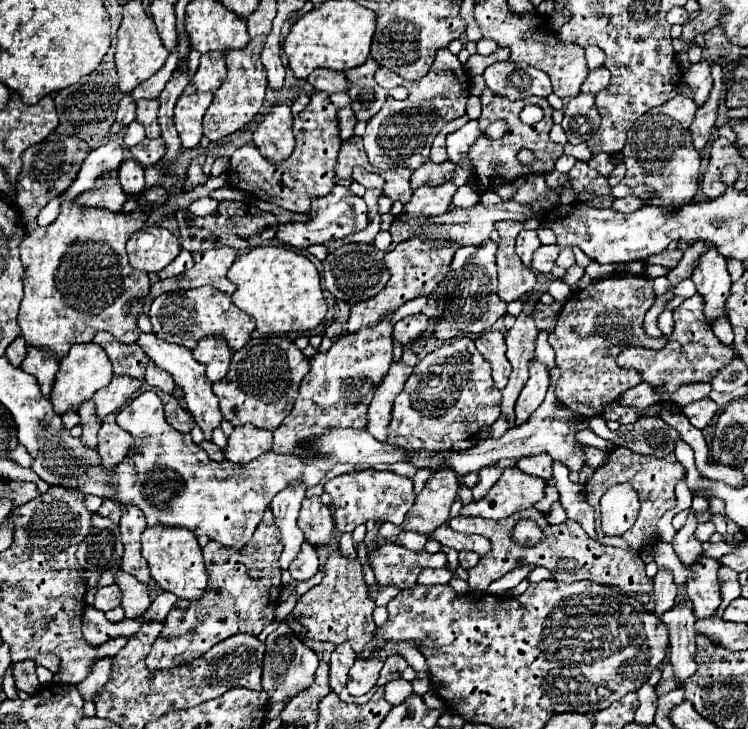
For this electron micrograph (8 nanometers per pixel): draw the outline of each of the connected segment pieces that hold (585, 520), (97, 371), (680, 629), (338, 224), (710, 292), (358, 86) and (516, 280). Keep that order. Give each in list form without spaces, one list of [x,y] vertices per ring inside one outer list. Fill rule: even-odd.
[[[554,462],[554,484],[560,492],[560,504],[566,510],[566,516],[570,520],[576,520],[584,532],[594,540],[596,528],[594,528],[594,508],[586,502],[584,486],[574,484],[568,480],[568,468],[560,462]]]
[[[94,342],[74,344],[70,348],[70,352],[60,360],[60,368],[56,372],[50,402],[58,414],[64,414],[66,410],[76,410],[84,400],[90,400],[94,396],[94,392],[104,388],[112,380],[112,376],[114,376],[112,364],[108,360],[106,352],[98,344],[94,344]]]
[[[682,600],[680,608],[672,608],[660,618],[670,630],[670,662],[674,666],[674,676],[684,682],[696,672],[696,630],[694,630],[694,610],[690,600]]]
[[[334,186],[334,190],[330,190],[330,194],[316,198],[310,206],[308,212],[310,220],[308,222],[286,222],[286,224],[278,224],[276,230],[276,238],[292,248],[298,250],[306,250],[312,244],[326,244],[332,240],[342,240],[358,230],[364,230],[368,226],[368,210],[366,210],[366,202],[362,198],[358,198],[356,194],[352,194],[346,186]]]
[[[710,248],[698,262],[692,282],[698,288],[698,294],[704,298],[704,316],[706,324],[712,326],[714,318],[726,316],[726,298],[730,296],[730,274],[726,270],[726,258],[718,254],[716,248]]]
[[[370,58],[366,64],[350,68],[346,72],[346,78],[352,82],[348,94],[352,98],[350,108],[354,110],[358,120],[368,122],[384,104],[388,92],[380,88],[374,80],[374,72],[378,70],[378,64]]]
[[[502,220],[494,226],[500,234],[496,264],[498,264],[498,296],[504,302],[518,300],[520,296],[528,294],[536,284],[536,274],[522,266],[520,258],[514,252],[514,242],[522,230],[520,222]]]

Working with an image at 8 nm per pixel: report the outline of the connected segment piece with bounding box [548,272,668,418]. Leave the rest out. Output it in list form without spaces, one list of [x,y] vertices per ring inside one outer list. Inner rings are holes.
[[[618,272],[616,276],[598,280],[568,298],[558,316],[556,330],[548,336],[548,342],[556,352],[556,366],[560,368],[560,378],[554,386],[558,402],[592,418],[614,402],[626,388],[642,382],[636,370],[616,366],[616,356],[628,346],[644,346],[652,350],[666,346],[666,336],[650,338],[642,328],[644,314],[652,306],[654,296],[654,284],[650,278]]]

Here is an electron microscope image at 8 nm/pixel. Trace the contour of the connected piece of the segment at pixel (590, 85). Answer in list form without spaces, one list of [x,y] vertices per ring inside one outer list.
[[[600,66],[596,70],[592,70],[586,78],[586,82],[582,84],[582,92],[586,94],[598,94],[600,90],[604,90],[610,82],[610,72],[606,66]]]

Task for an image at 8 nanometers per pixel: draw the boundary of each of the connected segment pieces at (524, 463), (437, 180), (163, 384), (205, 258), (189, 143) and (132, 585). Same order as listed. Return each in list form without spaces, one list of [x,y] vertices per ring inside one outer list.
[[[546,454],[520,458],[518,468],[530,476],[540,476],[544,482],[552,482],[552,458],[548,458]]]
[[[446,160],[442,164],[434,164],[434,162],[426,162],[424,166],[420,166],[418,170],[412,172],[412,180],[410,186],[412,190],[422,186],[422,184],[443,184],[451,181],[458,187],[468,183],[466,172],[457,164]]]
[[[148,362],[144,380],[146,380],[146,384],[150,384],[154,388],[160,388],[164,392],[172,392],[176,388],[174,378],[170,378],[170,374],[166,374],[166,370],[162,370],[160,366],[154,366],[154,362]]]
[[[224,246],[224,248],[204,250],[204,252],[198,252],[192,256],[194,256],[194,266],[190,270],[182,272],[182,276],[158,280],[150,288],[148,298],[156,298],[156,296],[164,294],[166,290],[186,290],[186,288],[198,288],[204,284],[210,284],[210,286],[214,286],[226,294],[232,294],[236,290],[236,286],[226,278],[228,268],[236,260],[234,248]]]
[[[196,92],[192,96],[182,94],[178,98],[176,110],[174,110],[174,124],[176,124],[178,136],[182,140],[182,148],[196,148],[198,146],[198,142],[202,138],[202,116],[210,104],[212,104],[212,92]]]
[[[120,572],[116,578],[116,584],[122,592],[122,602],[120,606],[124,608],[126,618],[138,618],[140,614],[146,612],[146,608],[150,606],[150,598],[148,598],[148,590],[146,584],[138,582],[134,576]]]

